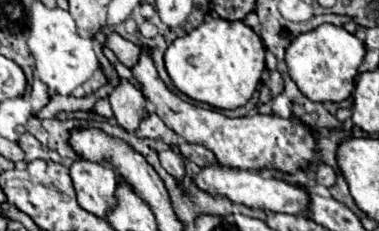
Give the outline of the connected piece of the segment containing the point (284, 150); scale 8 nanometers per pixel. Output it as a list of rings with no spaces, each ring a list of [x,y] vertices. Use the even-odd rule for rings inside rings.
[[[146,52],[140,54],[140,62],[132,68],[132,72],[142,84],[144,96],[156,106],[156,114],[164,120],[164,124],[170,130],[174,130],[182,140],[200,144],[210,152],[214,152],[216,160],[224,166],[242,170],[278,170],[282,174],[296,174],[298,170],[308,170],[308,166],[316,158],[316,136],[300,120],[292,118],[286,120],[276,114],[228,118],[216,110],[184,102],[160,80],[154,62]]]

